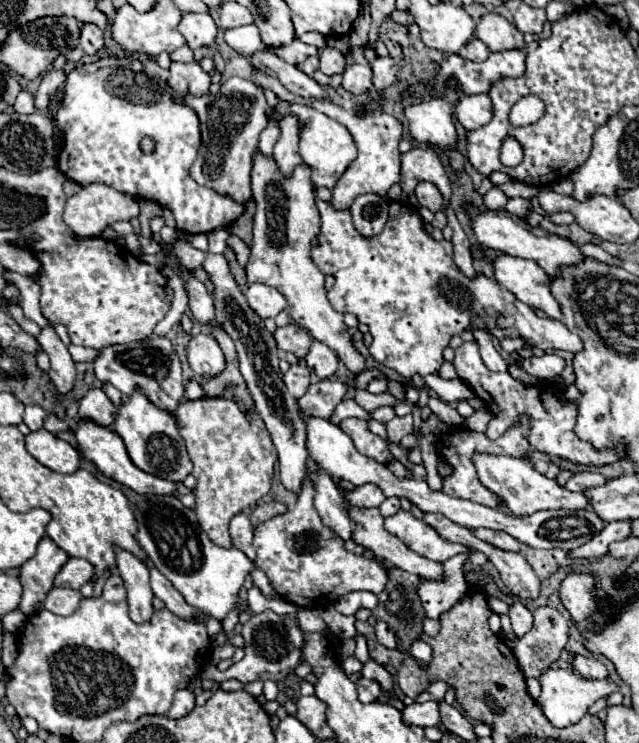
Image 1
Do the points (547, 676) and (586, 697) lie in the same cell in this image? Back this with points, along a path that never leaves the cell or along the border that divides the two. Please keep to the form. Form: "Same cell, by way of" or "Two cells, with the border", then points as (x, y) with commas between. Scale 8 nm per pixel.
Same cell, by way of (568, 686)

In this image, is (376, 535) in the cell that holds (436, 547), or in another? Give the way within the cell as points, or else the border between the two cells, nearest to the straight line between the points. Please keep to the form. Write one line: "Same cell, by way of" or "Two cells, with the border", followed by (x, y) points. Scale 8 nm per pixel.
Two cells, with the border (385, 519), (384, 526), (387, 532), (399, 538), (403, 544), (406, 544), (407, 548), (417, 552), (420, 556), (443, 563)

